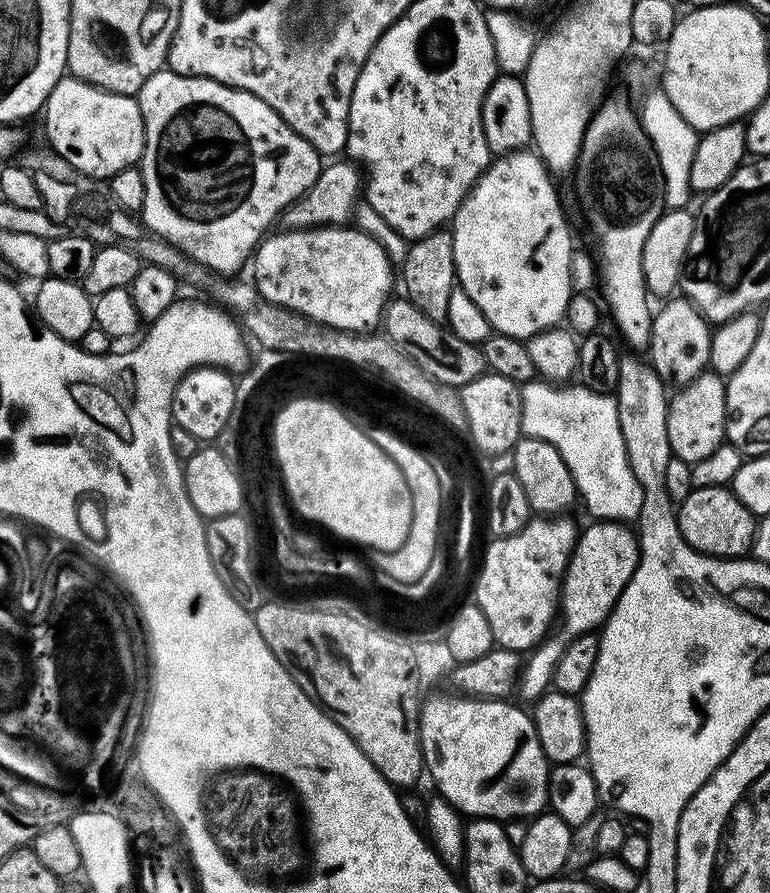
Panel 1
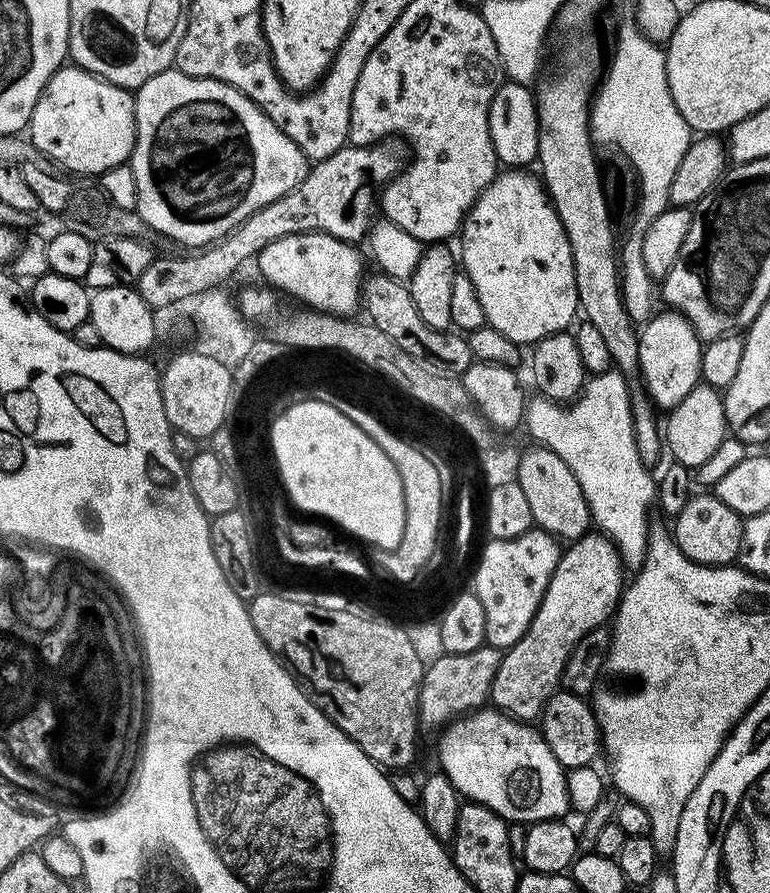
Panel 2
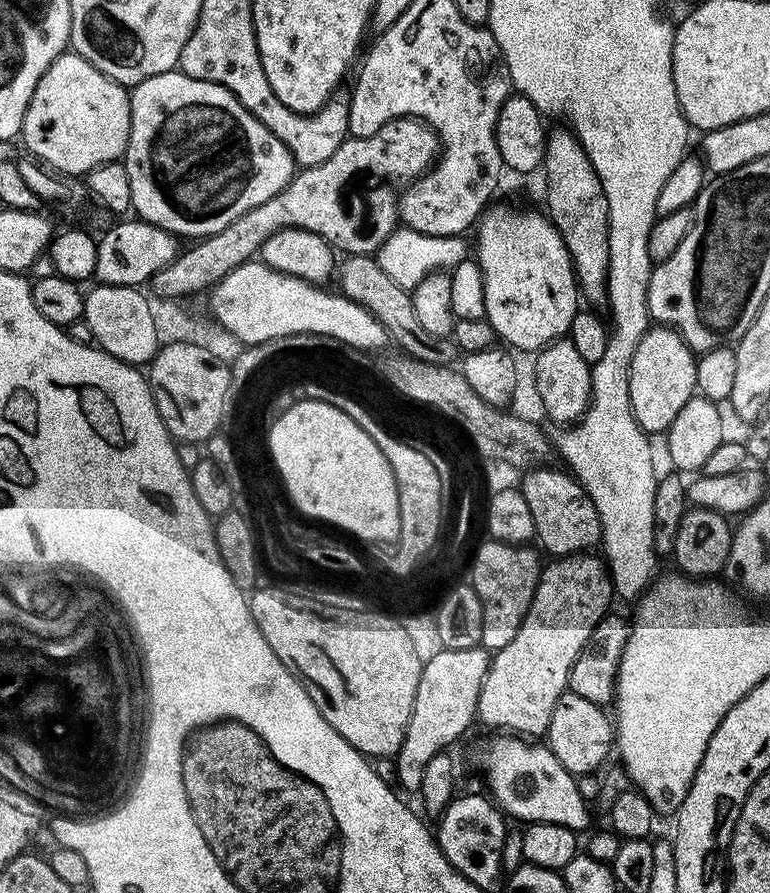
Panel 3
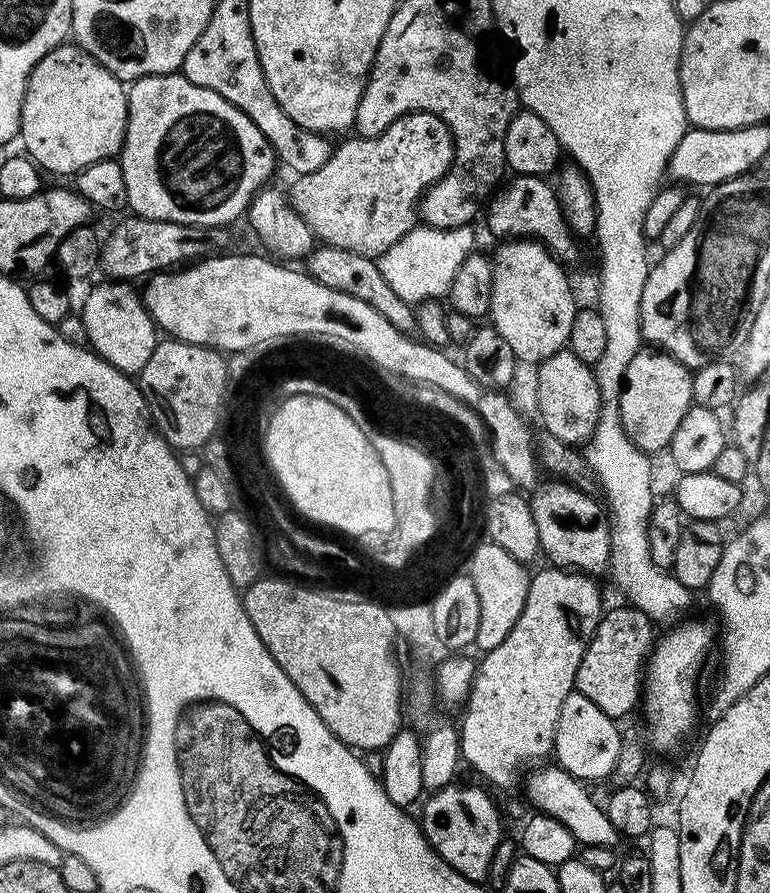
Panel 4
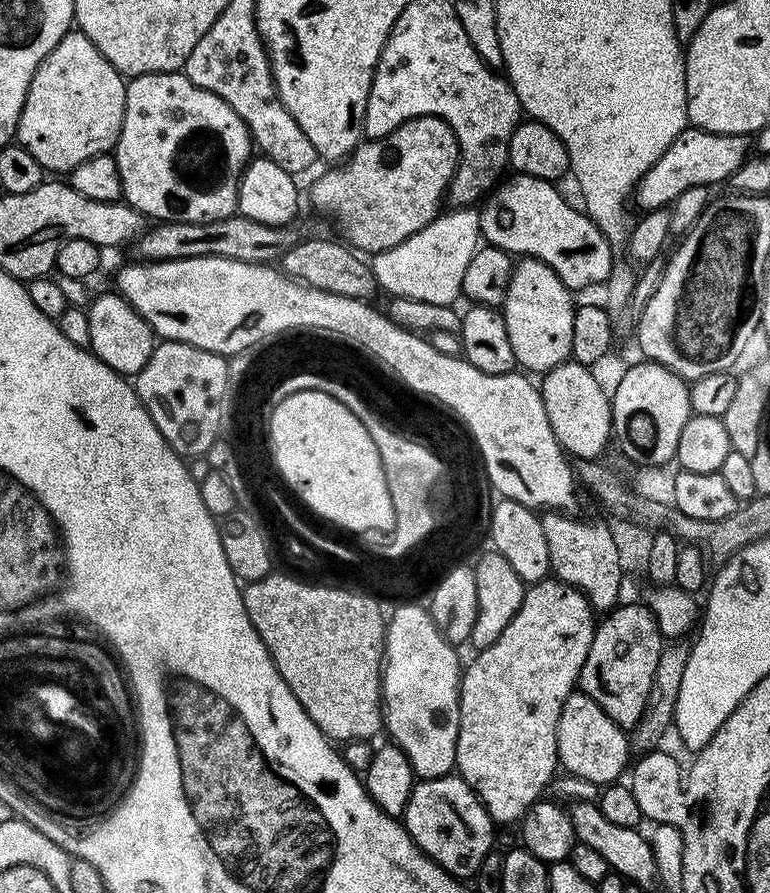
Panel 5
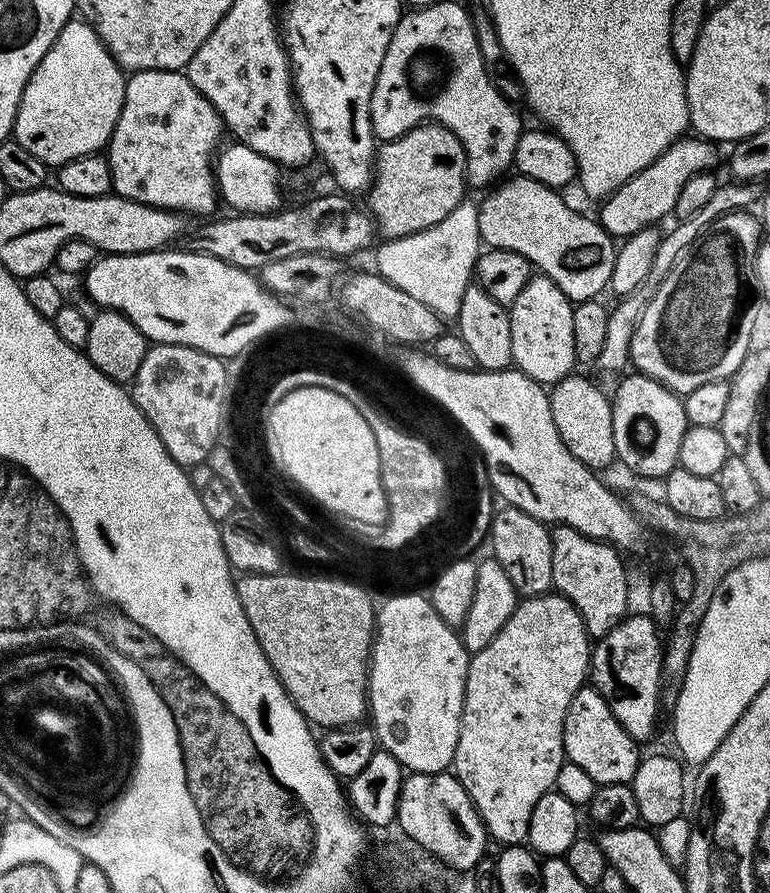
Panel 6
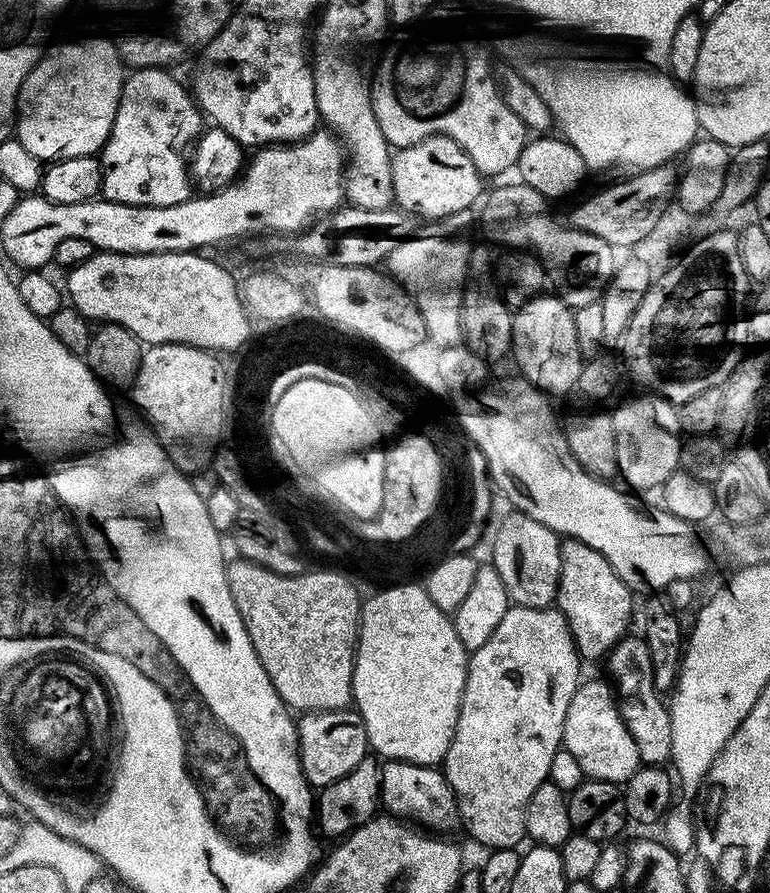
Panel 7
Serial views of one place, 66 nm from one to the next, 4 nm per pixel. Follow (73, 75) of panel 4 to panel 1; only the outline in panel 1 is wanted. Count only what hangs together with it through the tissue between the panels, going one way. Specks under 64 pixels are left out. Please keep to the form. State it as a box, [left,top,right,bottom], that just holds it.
[42,78,144,181]

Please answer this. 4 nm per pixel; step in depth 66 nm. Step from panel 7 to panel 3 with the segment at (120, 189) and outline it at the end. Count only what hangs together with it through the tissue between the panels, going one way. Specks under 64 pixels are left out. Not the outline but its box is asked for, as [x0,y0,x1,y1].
[122,70,298,238]

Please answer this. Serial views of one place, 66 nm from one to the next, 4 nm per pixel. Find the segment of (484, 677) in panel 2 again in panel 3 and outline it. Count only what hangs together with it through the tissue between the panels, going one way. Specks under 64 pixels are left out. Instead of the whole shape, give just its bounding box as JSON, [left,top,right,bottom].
[394,644,491,791]

